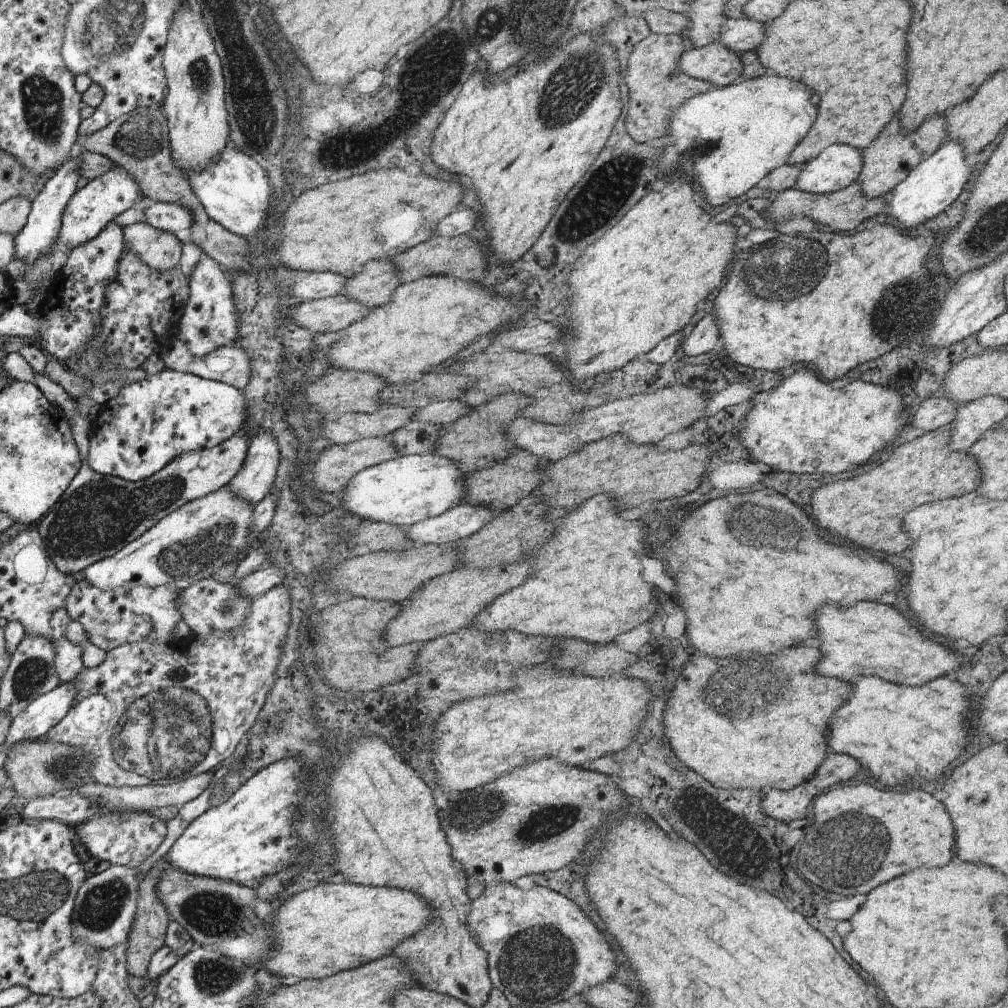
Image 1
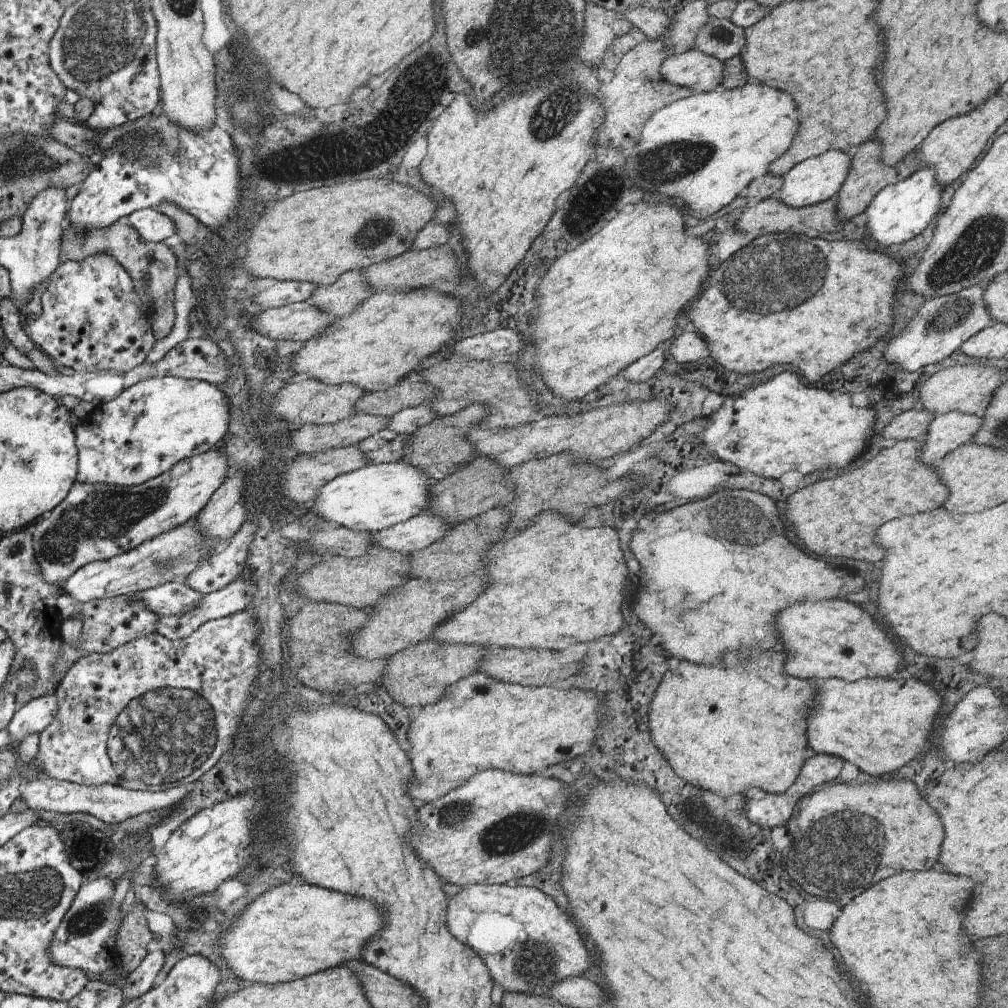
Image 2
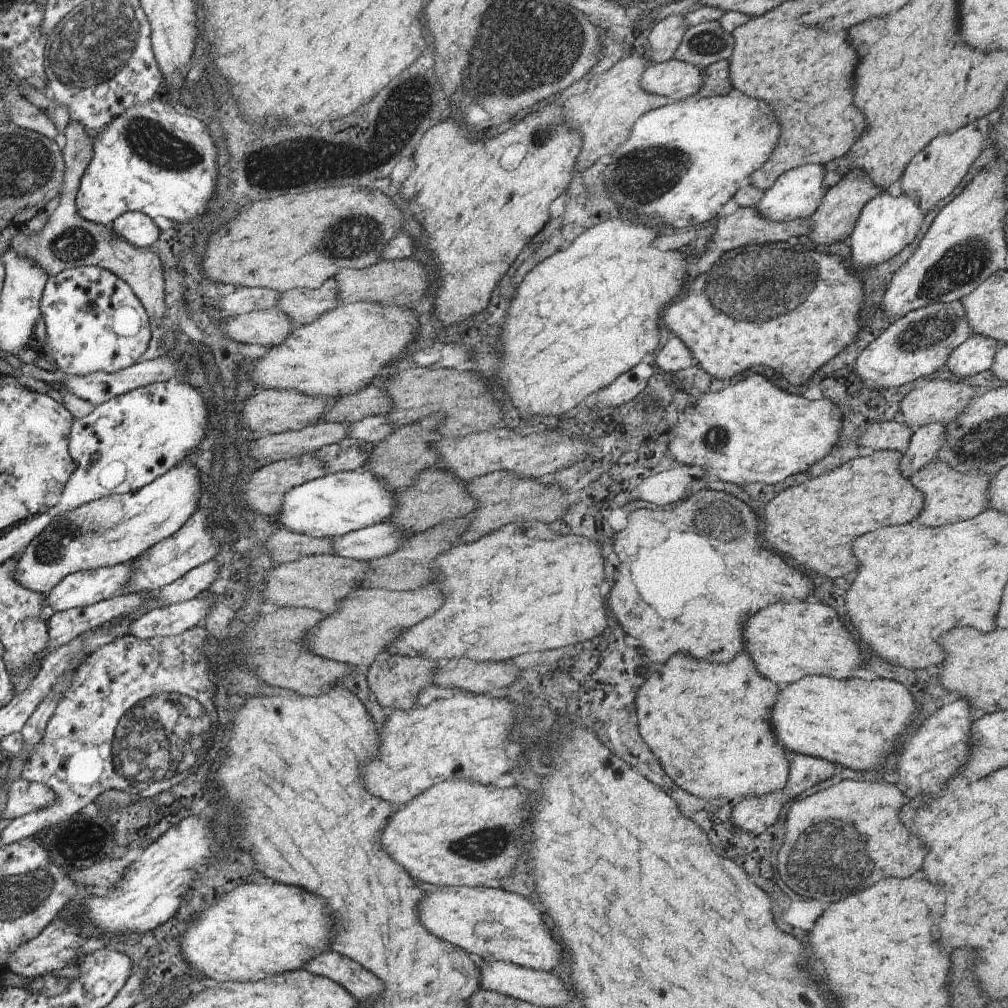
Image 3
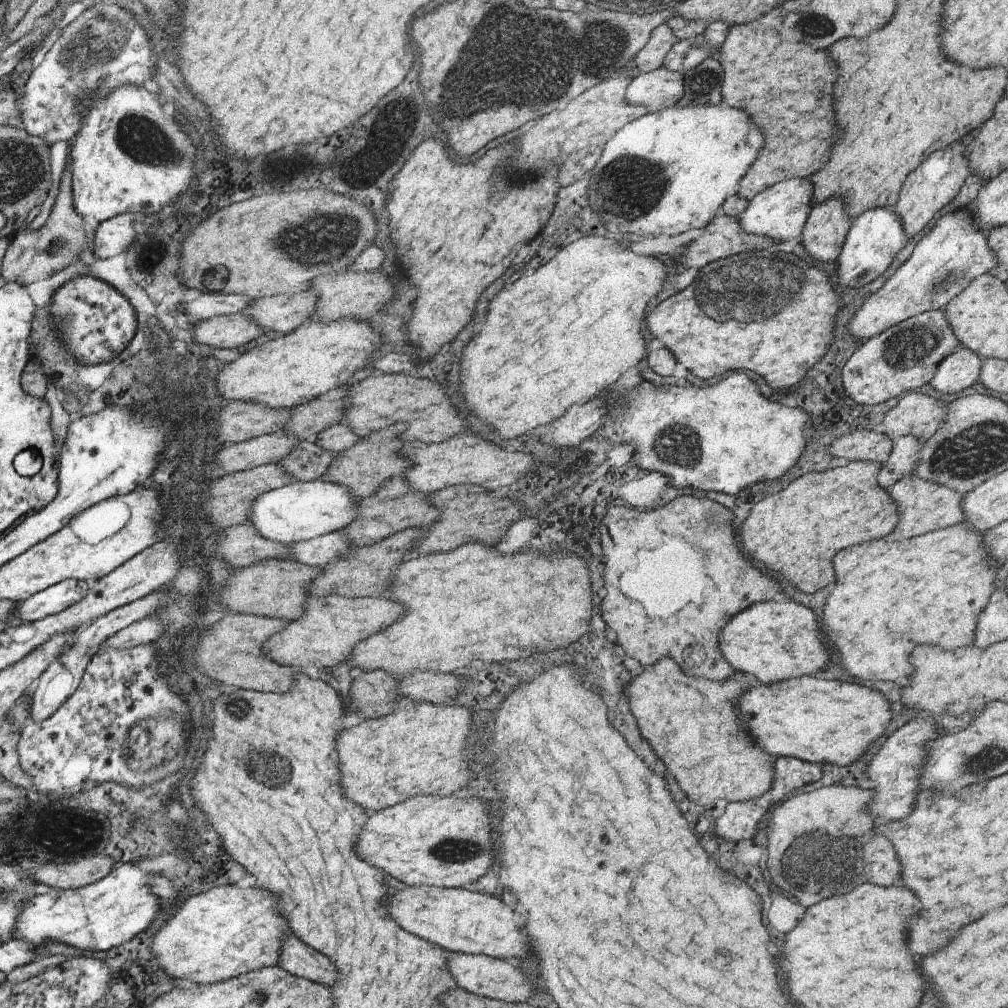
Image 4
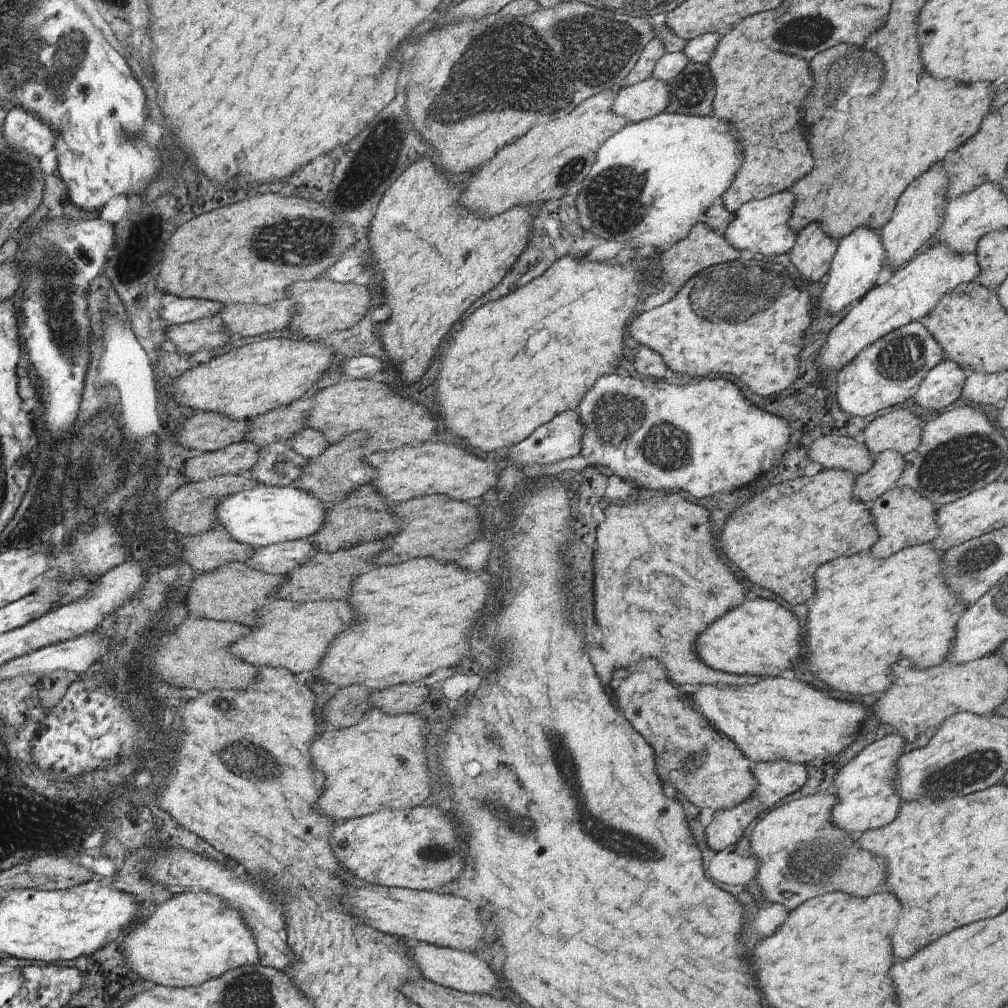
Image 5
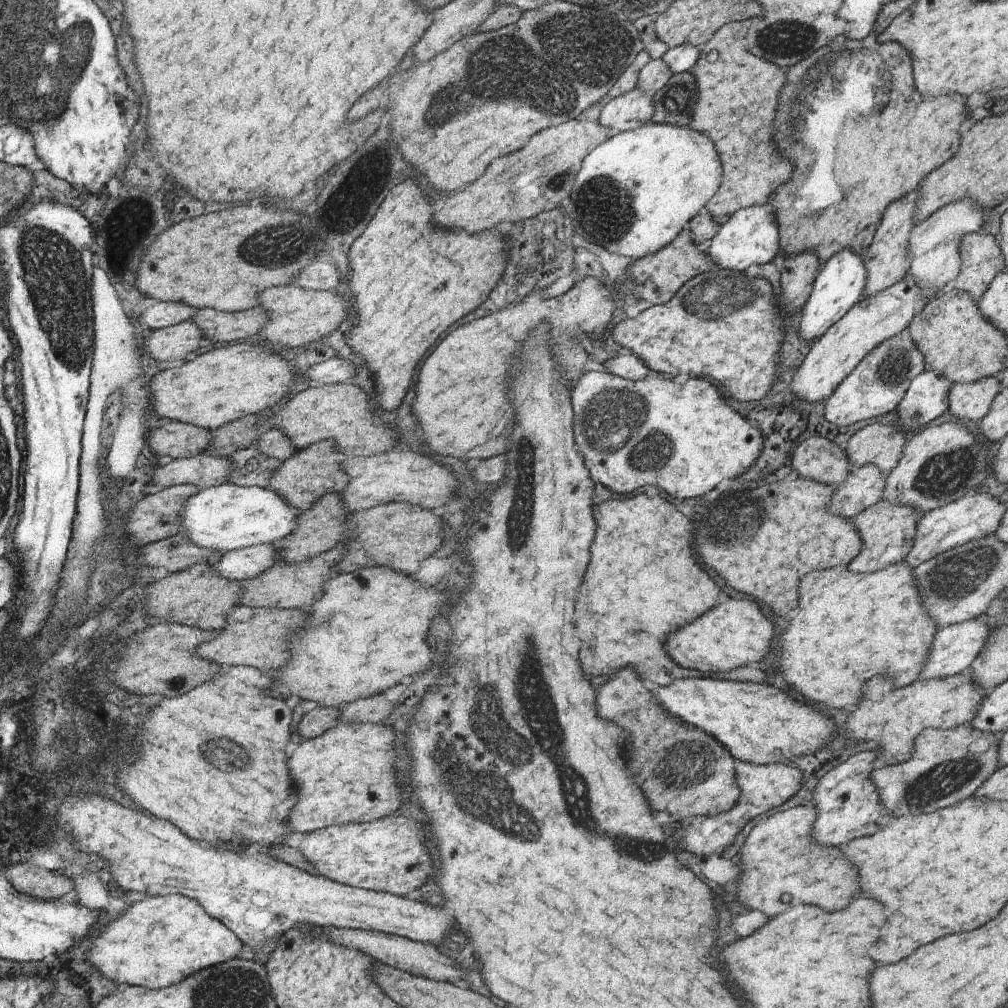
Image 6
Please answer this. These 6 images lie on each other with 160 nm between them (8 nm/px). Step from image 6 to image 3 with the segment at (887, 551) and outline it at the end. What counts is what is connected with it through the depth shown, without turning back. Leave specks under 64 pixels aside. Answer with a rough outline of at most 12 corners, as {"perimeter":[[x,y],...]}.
{"perimeter":[[935,461],[909,478],[926,528],[975,518],[990,478]]}

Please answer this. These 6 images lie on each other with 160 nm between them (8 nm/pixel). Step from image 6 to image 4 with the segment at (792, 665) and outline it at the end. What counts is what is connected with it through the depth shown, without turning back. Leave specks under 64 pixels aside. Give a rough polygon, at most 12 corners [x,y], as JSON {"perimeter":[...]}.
{"perimeter":[[966,523],[834,558],[848,673],[972,645],[998,566]]}

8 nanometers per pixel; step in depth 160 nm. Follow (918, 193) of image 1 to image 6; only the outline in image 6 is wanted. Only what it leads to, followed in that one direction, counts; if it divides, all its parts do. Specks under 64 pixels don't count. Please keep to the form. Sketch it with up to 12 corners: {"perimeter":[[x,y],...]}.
{"perimeter":[[852,249],[819,270],[798,335],[821,337],[865,297],[867,268]]}

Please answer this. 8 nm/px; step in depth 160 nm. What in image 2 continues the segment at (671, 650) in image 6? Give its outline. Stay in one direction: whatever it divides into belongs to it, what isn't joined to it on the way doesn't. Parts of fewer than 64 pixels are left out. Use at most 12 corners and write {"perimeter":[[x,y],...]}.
{"perimeter":[[845,599],[778,614],[800,680],[890,678],[890,630]]}

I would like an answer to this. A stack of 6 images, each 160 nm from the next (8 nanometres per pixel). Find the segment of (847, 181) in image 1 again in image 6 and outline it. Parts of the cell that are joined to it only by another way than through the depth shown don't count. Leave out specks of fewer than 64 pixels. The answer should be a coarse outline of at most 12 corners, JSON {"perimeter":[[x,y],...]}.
{"perimeter":[[768,202],[737,210],[706,245],[716,268],[779,261]]}

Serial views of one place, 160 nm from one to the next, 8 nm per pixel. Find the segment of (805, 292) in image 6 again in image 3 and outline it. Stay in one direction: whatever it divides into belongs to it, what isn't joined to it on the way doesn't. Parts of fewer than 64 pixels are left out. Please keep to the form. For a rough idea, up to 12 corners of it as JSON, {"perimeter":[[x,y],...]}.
{"perimeter":[[862,170],[829,188],[811,217],[808,238],[828,246],[851,236],[863,206],[877,194]]}

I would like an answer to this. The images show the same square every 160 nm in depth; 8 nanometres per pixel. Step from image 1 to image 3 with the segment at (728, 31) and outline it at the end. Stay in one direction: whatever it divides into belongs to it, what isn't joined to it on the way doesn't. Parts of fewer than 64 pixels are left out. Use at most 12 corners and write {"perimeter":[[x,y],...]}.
{"perimeter":[[718,21],[687,30],[673,59],[704,69],[729,60],[732,33]]}

